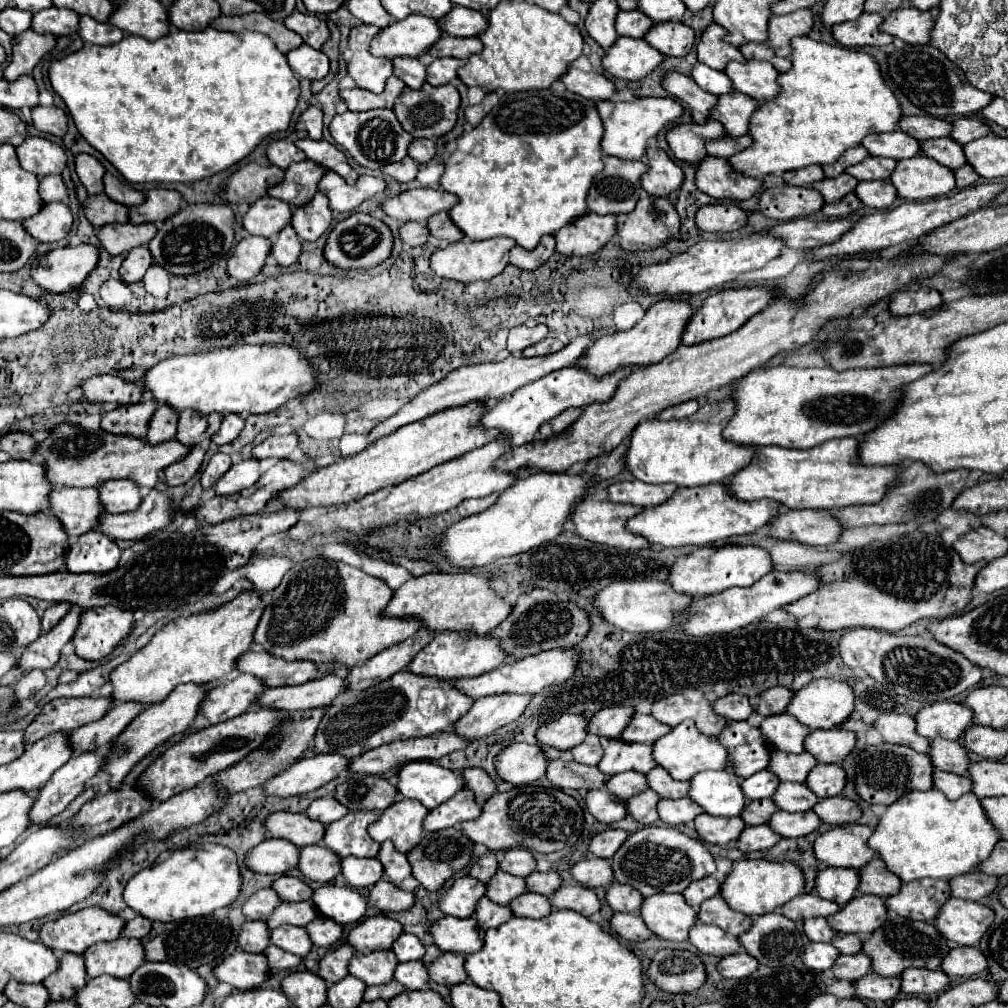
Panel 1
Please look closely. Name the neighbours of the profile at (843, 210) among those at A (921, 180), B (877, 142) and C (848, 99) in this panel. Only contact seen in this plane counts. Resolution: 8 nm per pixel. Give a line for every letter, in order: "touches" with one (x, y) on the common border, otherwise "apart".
A: apart
B: apart
C: apart

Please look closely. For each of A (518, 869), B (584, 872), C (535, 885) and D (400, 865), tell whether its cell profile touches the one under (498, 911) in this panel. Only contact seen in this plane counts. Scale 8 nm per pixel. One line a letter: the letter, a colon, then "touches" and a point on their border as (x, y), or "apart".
A: apart
B: apart
C: apart
D: apart

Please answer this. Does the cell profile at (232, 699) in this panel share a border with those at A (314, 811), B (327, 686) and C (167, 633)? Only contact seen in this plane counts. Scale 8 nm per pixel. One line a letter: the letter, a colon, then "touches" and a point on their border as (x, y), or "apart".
A: apart
B: touches (258, 696)
C: touches (222, 679)

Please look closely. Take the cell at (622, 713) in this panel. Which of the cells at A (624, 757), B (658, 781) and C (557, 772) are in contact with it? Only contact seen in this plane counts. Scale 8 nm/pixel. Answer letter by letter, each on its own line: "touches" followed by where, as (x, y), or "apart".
A: touches (610, 737)
B: apart
C: apart

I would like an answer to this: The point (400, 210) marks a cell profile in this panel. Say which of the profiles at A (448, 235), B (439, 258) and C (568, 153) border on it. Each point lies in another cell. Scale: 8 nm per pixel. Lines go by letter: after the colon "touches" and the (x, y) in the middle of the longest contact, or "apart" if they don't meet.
A: touches (436, 213)
B: apart
C: touches (454, 195)

